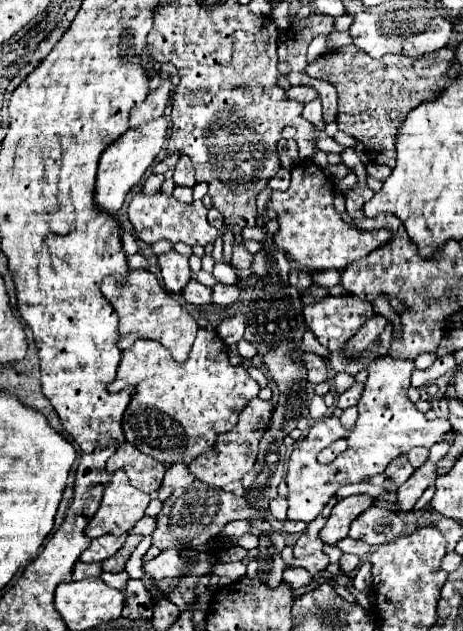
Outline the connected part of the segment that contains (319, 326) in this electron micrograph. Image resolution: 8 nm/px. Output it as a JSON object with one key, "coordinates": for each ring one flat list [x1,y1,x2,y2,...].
{"coordinates":[[324,297,316,303,304,305,304,321,306,327,314,333,314,337,320,341,320,345,324,345,326,349,330,349,334,353,334,369,336,371,346,371,346,361,352,361,352,357,348,359,344,355,344,345,348,339,352,339,356,335,356,331,366,323,366,319,374,317,372,305,364,303,356,297]]}

